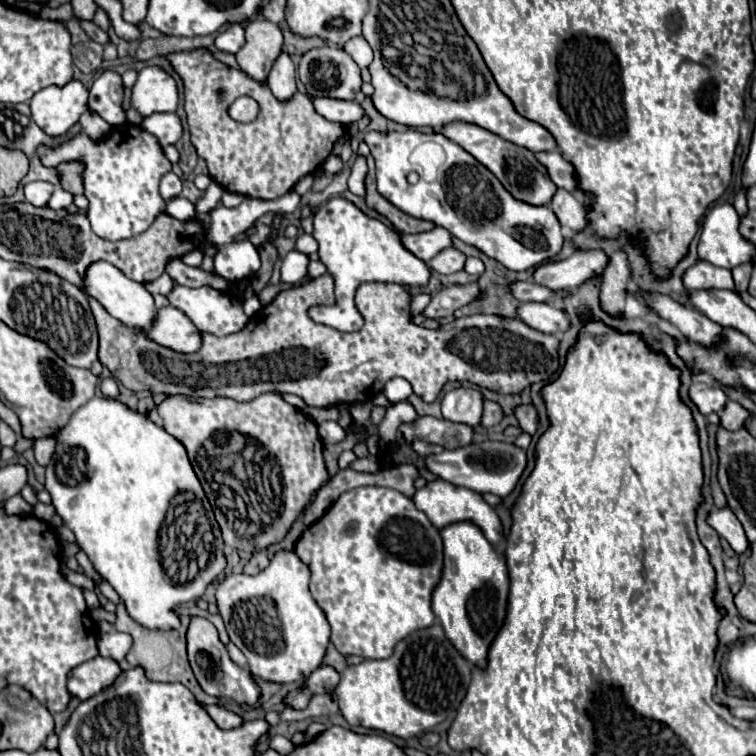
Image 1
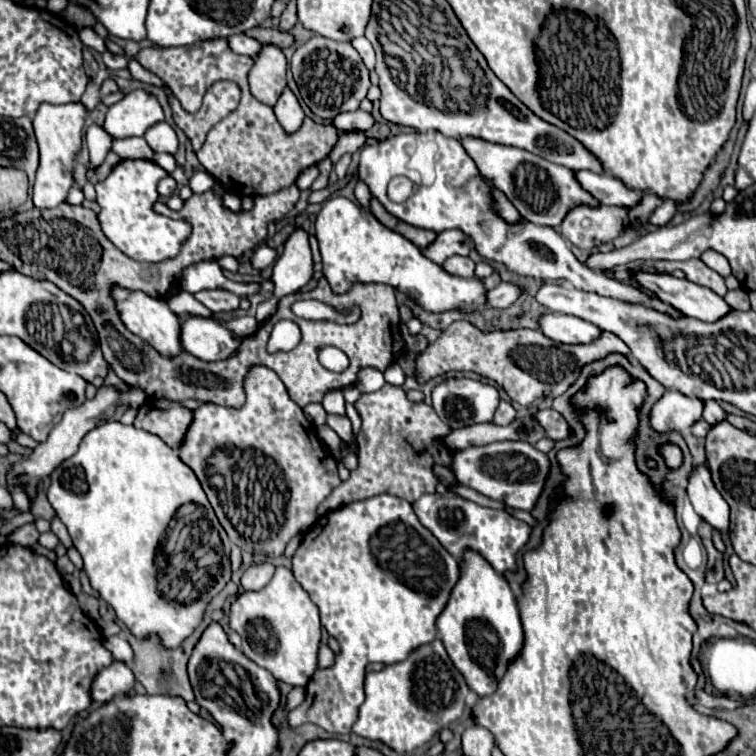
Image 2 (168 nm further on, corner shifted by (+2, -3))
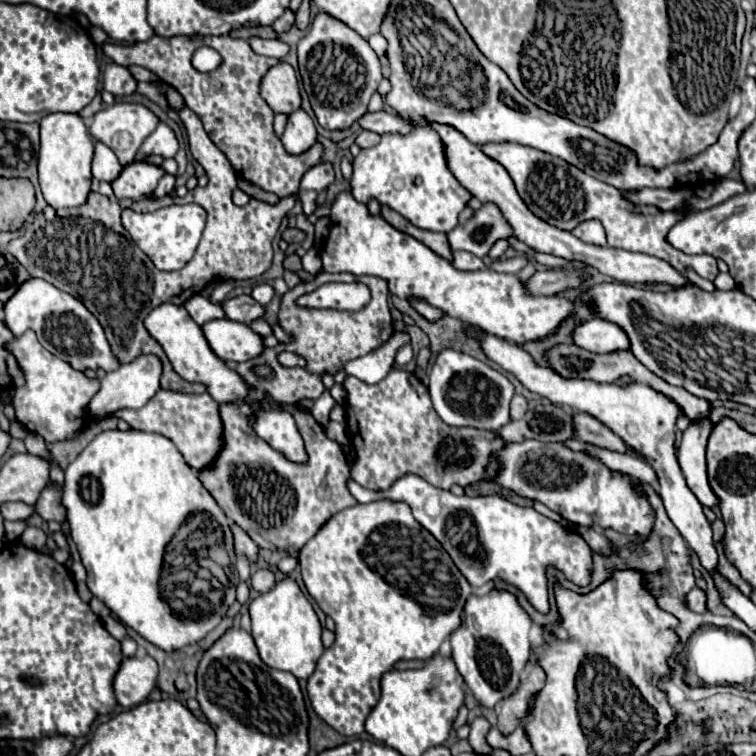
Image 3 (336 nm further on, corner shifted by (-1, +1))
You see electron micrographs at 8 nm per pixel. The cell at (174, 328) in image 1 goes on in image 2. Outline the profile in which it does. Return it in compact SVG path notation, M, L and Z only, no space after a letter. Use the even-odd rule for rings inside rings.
M189 317L181 327L181 341L187 353L203 361L221 361L237 355L241 339L215 319Z

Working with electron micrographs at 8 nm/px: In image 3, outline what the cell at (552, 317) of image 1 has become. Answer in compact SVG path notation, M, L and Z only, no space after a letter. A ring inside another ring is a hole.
M596 317L576 321L572 329L572 339L578 347L594 353L608 353L630 347L628 337L624 335L624 331L620 331L620 327Z

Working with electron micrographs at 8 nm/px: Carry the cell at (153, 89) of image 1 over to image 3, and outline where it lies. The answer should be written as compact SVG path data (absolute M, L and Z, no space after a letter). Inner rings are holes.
M116 103L94 115L94 123L90 125L90 135L96 141L102 141L104 145L108 145L116 153L120 165L126 167L136 159L136 153L138 153L142 141L156 129L158 121L160 119L142 103Z

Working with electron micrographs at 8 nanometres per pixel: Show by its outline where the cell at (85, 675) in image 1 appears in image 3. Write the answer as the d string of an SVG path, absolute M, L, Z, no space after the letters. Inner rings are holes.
M152 657L124 659L114 677L114 695L126 709L146 701L156 687L156 661Z

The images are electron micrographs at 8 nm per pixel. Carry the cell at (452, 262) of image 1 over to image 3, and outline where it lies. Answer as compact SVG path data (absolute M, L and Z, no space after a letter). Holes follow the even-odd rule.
M456 251L454 253L454 259L452 259L452 265L460 271L478 271L478 269L484 269L484 261L468 251Z

